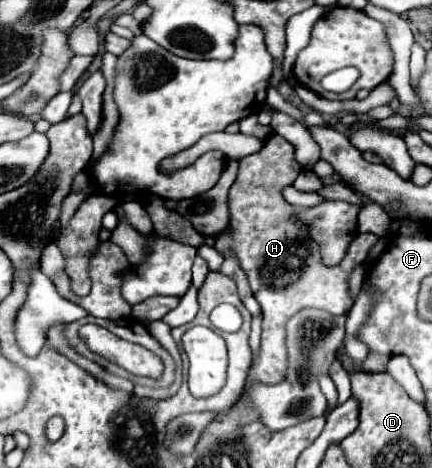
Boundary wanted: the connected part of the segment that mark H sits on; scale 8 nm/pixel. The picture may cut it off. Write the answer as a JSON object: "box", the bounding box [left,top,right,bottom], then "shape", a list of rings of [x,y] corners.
{"box":[216,135,378,387],"shape":[[[270,135],[264,143],[264,147],[258,153],[246,155],[240,161],[240,169],[238,169],[238,177],[234,181],[234,185],[230,187],[230,213],[232,213],[232,233],[228,237],[224,237],[222,241],[216,241],[216,249],[220,253],[224,253],[228,247],[234,249],[236,257],[240,259],[242,269],[248,275],[252,293],[256,297],[256,301],[262,307],[262,345],[260,345],[260,357],[256,361],[256,365],[250,369],[250,377],[248,377],[248,385],[250,387],[252,381],[262,381],[262,383],[278,383],[284,381],[286,371],[288,371],[288,347],[286,347],[286,323],[292,315],[296,315],[298,311],[306,309],[306,307],[314,307],[314,309],[322,309],[330,315],[344,315],[348,313],[348,309],[352,307],[352,299],[346,287],[346,277],[352,271],[354,265],[360,265],[368,259],[370,249],[378,243],[378,235],[374,233],[360,233],[356,237],[356,241],[350,245],[344,261],[336,267],[324,267],[320,263],[320,253],[314,245],[314,241],[308,239],[306,229],[298,227],[296,223],[290,221],[292,215],[292,205],[288,205],[280,193],[282,187],[292,185],[294,179],[300,173],[300,163],[294,157],[294,147],[280,135]]]}

